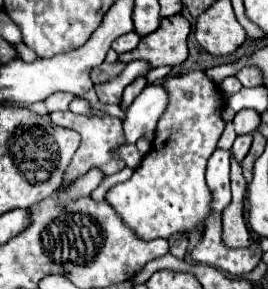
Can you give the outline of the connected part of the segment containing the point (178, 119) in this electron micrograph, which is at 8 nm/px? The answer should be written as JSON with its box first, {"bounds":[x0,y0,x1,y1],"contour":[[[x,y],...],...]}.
{"bounds":[106,70,224,240],"contour":[[[202,70],[168,76],[162,80],[162,86],[168,90],[168,106],[154,130],[154,150],[150,150],[142,164],[134,168],[130,180],[112,186],[106,192],[106,202],[142,240],[170,238],[172,234],[194,226],[192,230],[186,230],[186,234],[192,234],[196,224],[206,220],[212,194],[208,192],[204,170],[212,156],[212,144],[218,142],[224,130],[224,120],[220,118],[224,94]]]}

